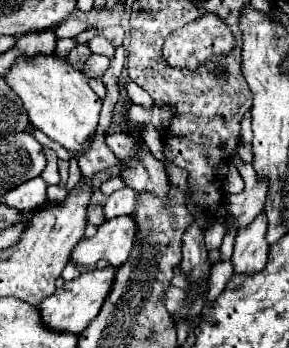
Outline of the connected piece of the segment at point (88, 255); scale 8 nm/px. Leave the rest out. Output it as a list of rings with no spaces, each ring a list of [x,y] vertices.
[[[117,216],[99,226],[93,238],[83,238],[71,260],[79,264],[97,264],[99,260],[107,260],[113,266],[121,266],[125,258],[129,258],[129,250],[133,250],[133,242],[137,238],[137,222],[133,216]]]

